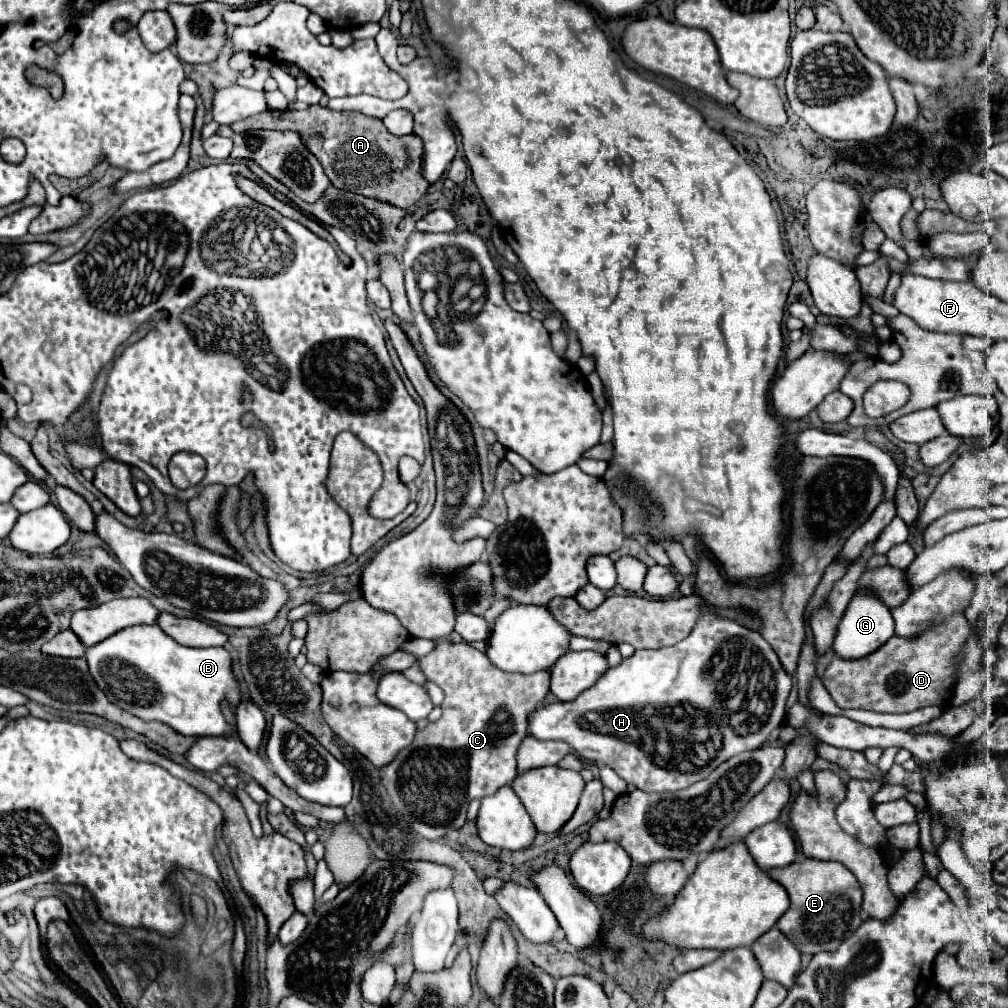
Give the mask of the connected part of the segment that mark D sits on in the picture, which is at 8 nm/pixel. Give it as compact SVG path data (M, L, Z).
M955 612L949 620L943 620L941 624L935 624L929 628L925 636L917 636L917 640L901 640L901 636L893 636L889 642L885 642L879 650L873 654L859 658L859 660L843 660L833 658L831 664L825 668L823 674L823 686L835 700L835 704L843 710L849 708L863 708L873 712L913 712L917 708L925 706L945 706L949 698L953 696L953 684L957 682L957 668L963 662L963 646L973 636L973 630L965 618L963 612Z

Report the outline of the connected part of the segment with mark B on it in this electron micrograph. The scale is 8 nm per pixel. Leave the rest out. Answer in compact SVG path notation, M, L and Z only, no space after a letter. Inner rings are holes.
M143 624L125 628L109 636L109 640L87 648L85 658L97 686L105 692L109 702L117 704L125 712L131 712L147 722L163 722L181 736L235 736L233 726L227 724L221 712L223 700L227 700L231 706L239 706L241 702L239 682L233 674L233 658L225 648L187 648L173 642L171 636L167 636L157 624Z

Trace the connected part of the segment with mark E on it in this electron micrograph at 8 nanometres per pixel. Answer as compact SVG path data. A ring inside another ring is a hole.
M805 858L803 862L793 862L785 868L769 870L769 876L785 886L791 898L791 906L779 918L777 928L799 948L799 952L817 954L823 950L835 950L861 926L861 884L841 862Z

